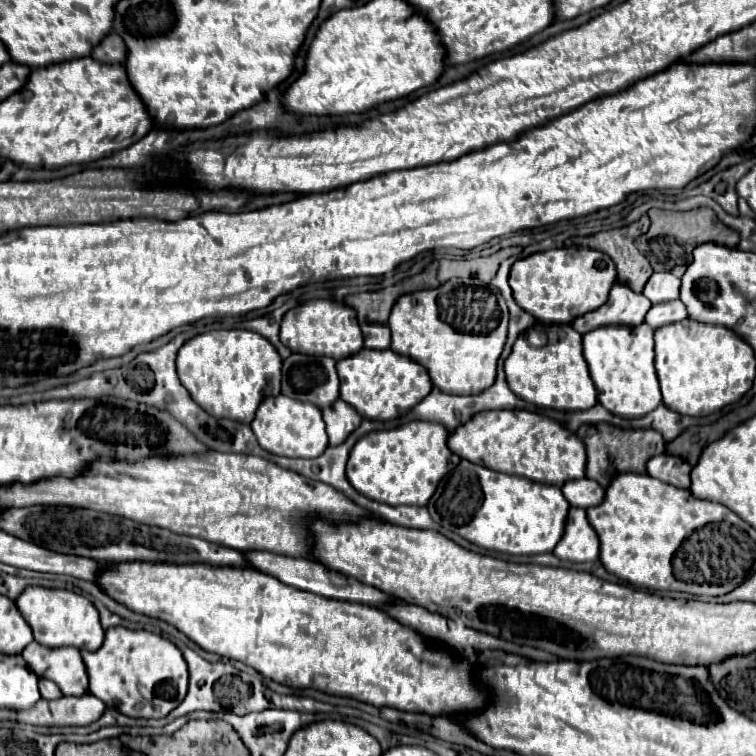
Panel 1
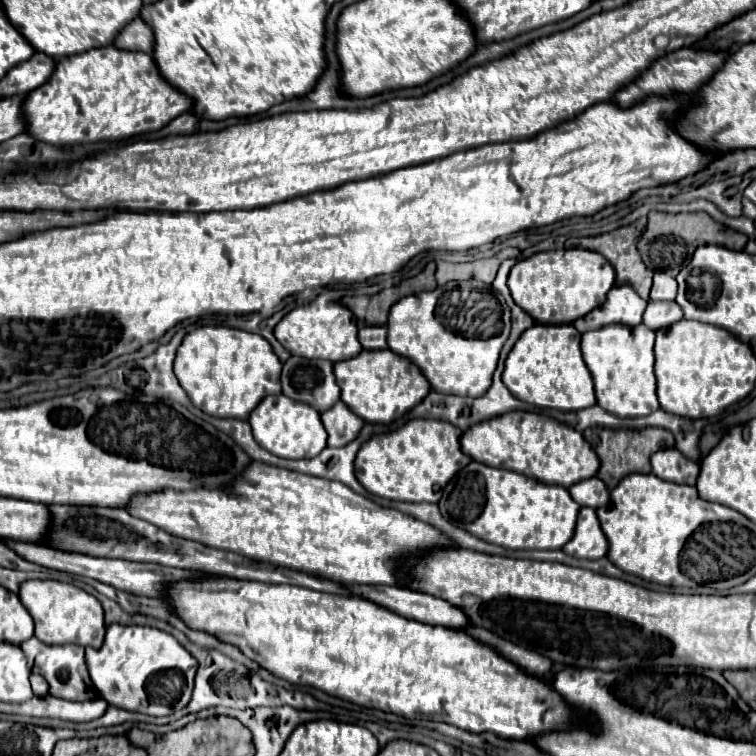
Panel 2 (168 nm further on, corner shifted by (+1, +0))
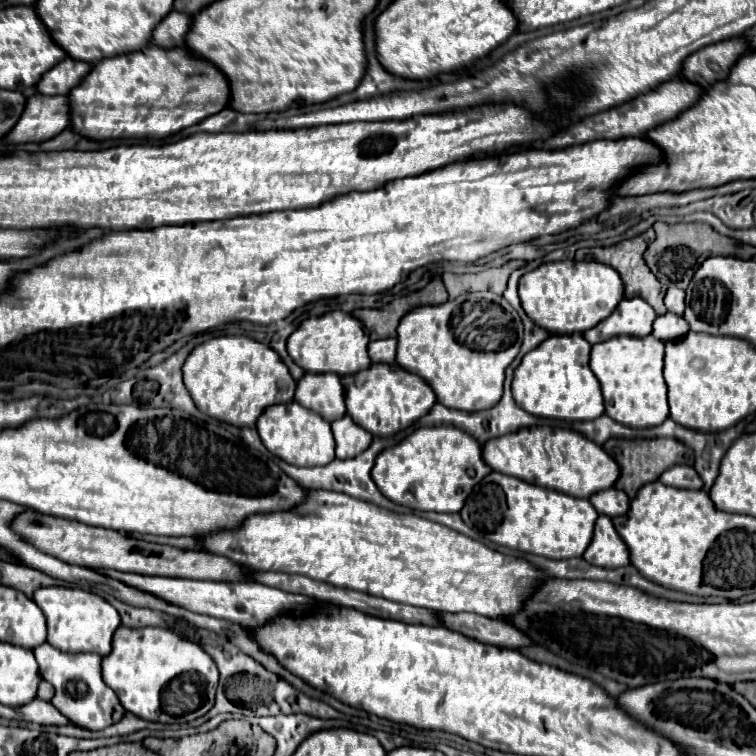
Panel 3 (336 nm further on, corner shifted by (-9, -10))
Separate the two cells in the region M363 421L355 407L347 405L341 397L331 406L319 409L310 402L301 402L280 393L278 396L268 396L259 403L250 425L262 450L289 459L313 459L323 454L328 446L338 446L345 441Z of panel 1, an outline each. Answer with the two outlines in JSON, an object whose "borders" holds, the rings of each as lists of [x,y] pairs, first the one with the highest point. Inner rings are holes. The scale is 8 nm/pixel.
{"borders":[[[[268,396],[259,406],[250,423],[251,429],[260,448],[277,456],[289,459],[316,458],[328,448],[326,425],[323,421],[322,409],[311,405],[310,402],[301,402],[285,396]]],[[[341,397],[335,400],[335,403],[331,403],[331,406],[322,408],[322,415],[326,425],[328,446],[338,446],[364,421],[358,411],[355,411],[355,407],[347,405]]]]}

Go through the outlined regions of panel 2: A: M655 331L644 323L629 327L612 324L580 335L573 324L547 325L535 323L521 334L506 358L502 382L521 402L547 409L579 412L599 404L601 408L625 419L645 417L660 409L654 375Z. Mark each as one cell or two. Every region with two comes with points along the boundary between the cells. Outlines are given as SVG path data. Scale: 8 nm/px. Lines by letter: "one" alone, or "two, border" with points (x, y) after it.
A: two, border (581, 335), (581, 358), (591, 376), (593, 392), (597, 403)

